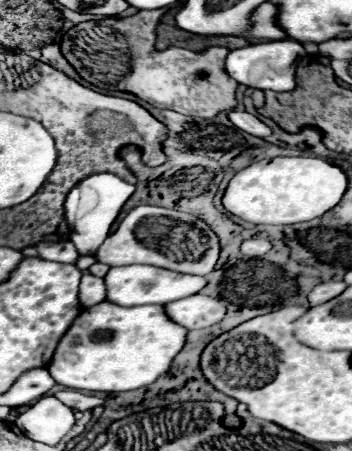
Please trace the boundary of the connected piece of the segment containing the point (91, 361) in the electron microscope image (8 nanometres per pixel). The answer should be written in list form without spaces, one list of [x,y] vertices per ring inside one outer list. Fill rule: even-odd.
[[[106,300],[92,308],[84,308],[84,312],[76,318],[76,322],[60,340],[50,360],[50,376],[58,384],[66,388],[76,388],[76,390],[90,390],[90,392],[136,390],[136,388],[152,384],[158,376],[168,372],[172,358],[182,350],[184,342],[186,342],[186,328],[174,324],[164,314],[162,306],[154,304],[154,306],[124,308]]]

